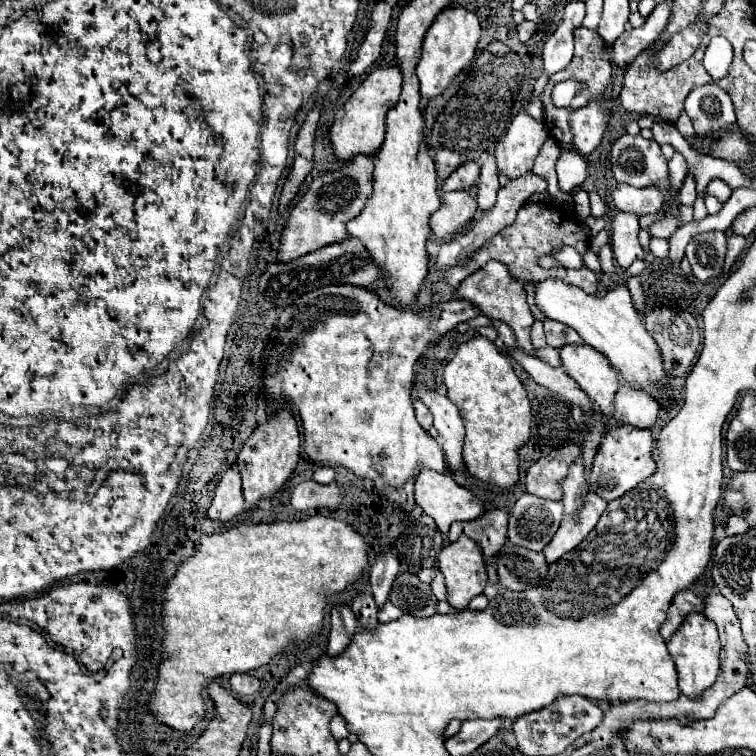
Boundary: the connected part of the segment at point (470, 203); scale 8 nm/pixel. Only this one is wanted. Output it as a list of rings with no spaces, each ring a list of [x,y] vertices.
[[[445,192],[441,194],[441,208],[431,216],[431,230],[439,240],[455,238],[475,216],[477,200],[465,192]]]

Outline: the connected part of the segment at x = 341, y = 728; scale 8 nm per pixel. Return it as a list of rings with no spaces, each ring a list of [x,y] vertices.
[[[335,716],[335,718],[331,720],[331,732],[333,732],[335,740],[349,736],[349,728],[347,728],[347,724],[345,724],[345,720],[343,720],[341,716]]]

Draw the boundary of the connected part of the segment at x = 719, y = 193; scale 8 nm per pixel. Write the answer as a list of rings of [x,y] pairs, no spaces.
[[[713,180],[713,182],[707,186],[707,194],[713,194],[713,196],[717,196],[721,202],[725,202],[725,200],[731,196],[731,188],[729,188],[723,180]]]

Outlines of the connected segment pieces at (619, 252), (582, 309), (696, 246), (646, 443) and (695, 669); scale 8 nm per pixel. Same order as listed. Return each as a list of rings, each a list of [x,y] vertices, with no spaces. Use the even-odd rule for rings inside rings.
[[[617,212],[615,216],[609,218],[609,222],[611,222],[613,256],[621,268],[629,268],[635,260],[645,256],[645,252],[637,240],[637,234],[641,230],[639,214]]]
[[[547,278],[543,282],[535,282],[535,306],[551,320],[559,320],[579,332],[579,336],[585,340],[585,344],[597,348],[621,374],[623,380],[643,390],[659,400],[659,404],[673,402],[673,390],[667,388],[665,372],[661,366],[661,354],[655,344],[655,340],[645,330],[637,310],[633,308],[631,294],[627,286],[615,286],[609,290],[603,298],[583,292],[581,288],[575,288],[559,278]],[[653,382],[661,382],[663,388],[655,388]]]
[[[709,232],[705,238],[693,238],[687,244],[685,256],[697,280],[709,282],[723,274],[727,252],[727,236],[723,232]]]
[[[631,426],[611,428],[605,434],[605,438],[603,438],[603,442],[601,442],[597,454],[595,454],[593,470],[591,470],[591,476],[589,476],[591,490],[595,494],[599,494],[603,500],[611,502],[611,500],[623,496],[625,492],[629,492],[631,488],[635,488],[649,474],[655,472],[655,462],[651,458],[653,448],[655,448],[655,440],[653,440],[653,434],[649,430],[631,428]]]
[[[689,614],[687,622],[681,624],[681,628],[673,634],[673,638],[667,644],[669,654],[675,660],[677,674],[679,674],[679,688],[685,696],[699,698],[707,688],[711,688],[719,676],[719,636],[715,624],[707,620],[703,614]]]

